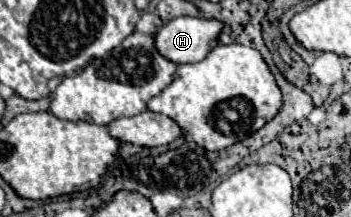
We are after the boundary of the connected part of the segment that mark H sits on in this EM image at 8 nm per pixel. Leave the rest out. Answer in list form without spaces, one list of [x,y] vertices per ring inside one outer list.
[[[180,16],[154,32],[154,46],[170,62],[200,62],[214,46],[220,30],[222,22],[218,20]]]

